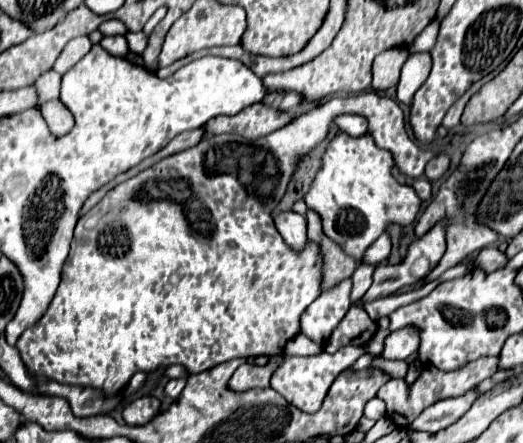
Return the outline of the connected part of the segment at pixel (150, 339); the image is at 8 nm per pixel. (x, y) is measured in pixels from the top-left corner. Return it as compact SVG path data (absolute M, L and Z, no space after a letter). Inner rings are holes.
M363 93L363 95L349 95L349 97L333 97L325 103L315 105L313 109L309 109L307 113L299 115L297 119L293 119L291 123L287 123L285 127L257 139L257 141L247 141L239 135L215 135L211 139L203 139L199 141L195 147L185 149L181 153L169 155L165 159L161 159L159 163L155 163L153 167L141 171L139 175L135 175L133 179L117 185L115 189L111 189L89 213L85 213L75 227L75 235L71 241L71 251L69 257L63 265L61 271L61 283L59 283L59 291L55 293L51 307L45 311L45 315L33 325L29 327L17 341L17 349L21 353L21 359L27 367L27 371L37 379L39 375L45 375L47 379L53 379L57 383L65 383L65 385L81 385L81 387L93 387L103 391L105 397L115 397L125 385L127 381L133 377L133 373L137 371L157 371L161 367L169 367L169 365L183 365L189 369L189 373L201 373L205 369L211 369L223 361L235 359L235 357L257 357L257 355L277 355L285 351L285 345L289 339L293 339L299 333L299 317L305 311L305 307L319 297L321 289L321 255L319 249L309 243L309 251L305 249L303 253L295 253L291 251L285 241L281 239L275 223L273 223L273 209L277 207L277 203L283 199L287 185L291 183L295 171L299 169L299 163L303 161L303 157L317 147L321 141L325 141L329 125L345 113L357 113L363 115L369 121L369 135L375 139L375 145L389 151L399 167L399 171L407 177L417 177L423 175L423 169L427 165L429 159L433 159L437 155L437 151L431 149L421 149L413 139L409 139L407 131L405 131L405 121L403 121L403 111L401 107L389 99L389 97L379 97L377 93ZM225 169L253 169L253 183L245 185L239 181L237 173L225 171Z

